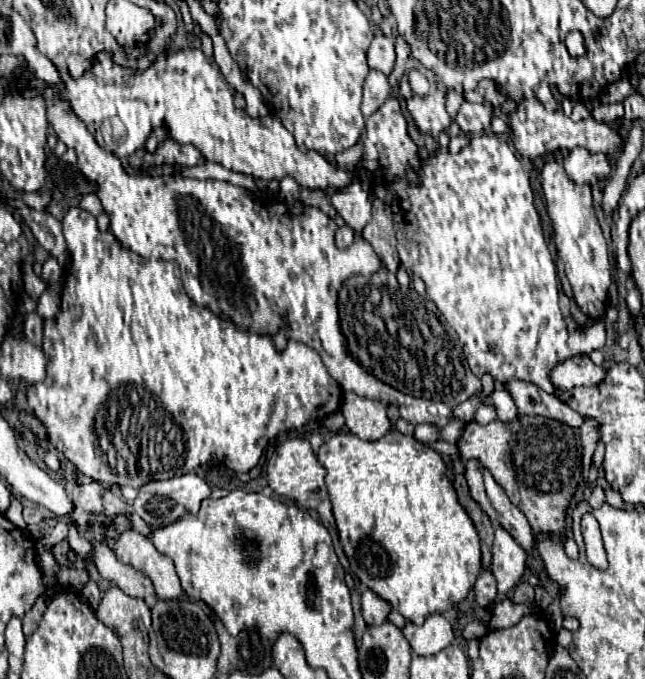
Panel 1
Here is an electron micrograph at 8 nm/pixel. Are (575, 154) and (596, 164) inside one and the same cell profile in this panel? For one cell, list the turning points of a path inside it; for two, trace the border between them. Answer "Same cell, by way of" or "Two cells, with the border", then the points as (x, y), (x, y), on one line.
Same cell, by way of (585, 170)

